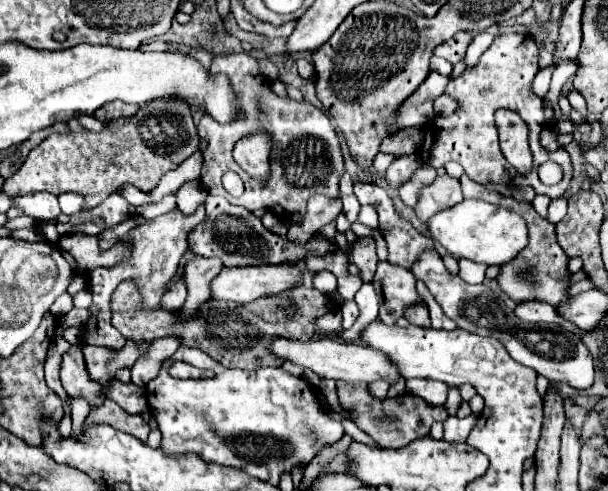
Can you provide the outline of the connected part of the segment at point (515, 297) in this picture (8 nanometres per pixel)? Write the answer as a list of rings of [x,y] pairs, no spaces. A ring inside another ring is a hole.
[[[461,176],[461,190],[465,198],[483,198],[491,204],[503,206],[507,210],[513,210],[517,214],[521,214],[523,218],[527,218],[527,228],[529,228],[529,244],[513,258],[509,260],[509,264],[501,264],[499,268],[499,276],[495,278],[499,288],[515,302],[521,304],[521,300],[541,300],[541,302],[549,302],[553,306],[561,304],[561,300],[565,300],[565,296],[569,296],[569,280],[571,280],[571,272],[569,272],[569,258],[565,256],[565,252],[561,250],[561,246],[555,240],[555,226],[541,218],[535,208],[529,202],[517,202],[509,196],[503,196],[495,190],[487,190],[487,186],[471,180],[469,176]]]

